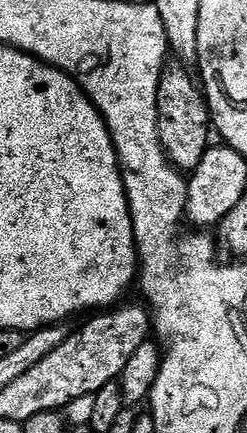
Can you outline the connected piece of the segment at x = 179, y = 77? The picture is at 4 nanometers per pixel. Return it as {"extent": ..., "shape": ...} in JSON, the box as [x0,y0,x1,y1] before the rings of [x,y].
{"extent":[156,64,210,172],"shape":[[[183,64],[165,65],[158,80],[156,123],[160,143],[169,162],[181,172],[196,170],[210,145],[210,115],[208,99],[204,97],[203,89],[189,67]]]}

